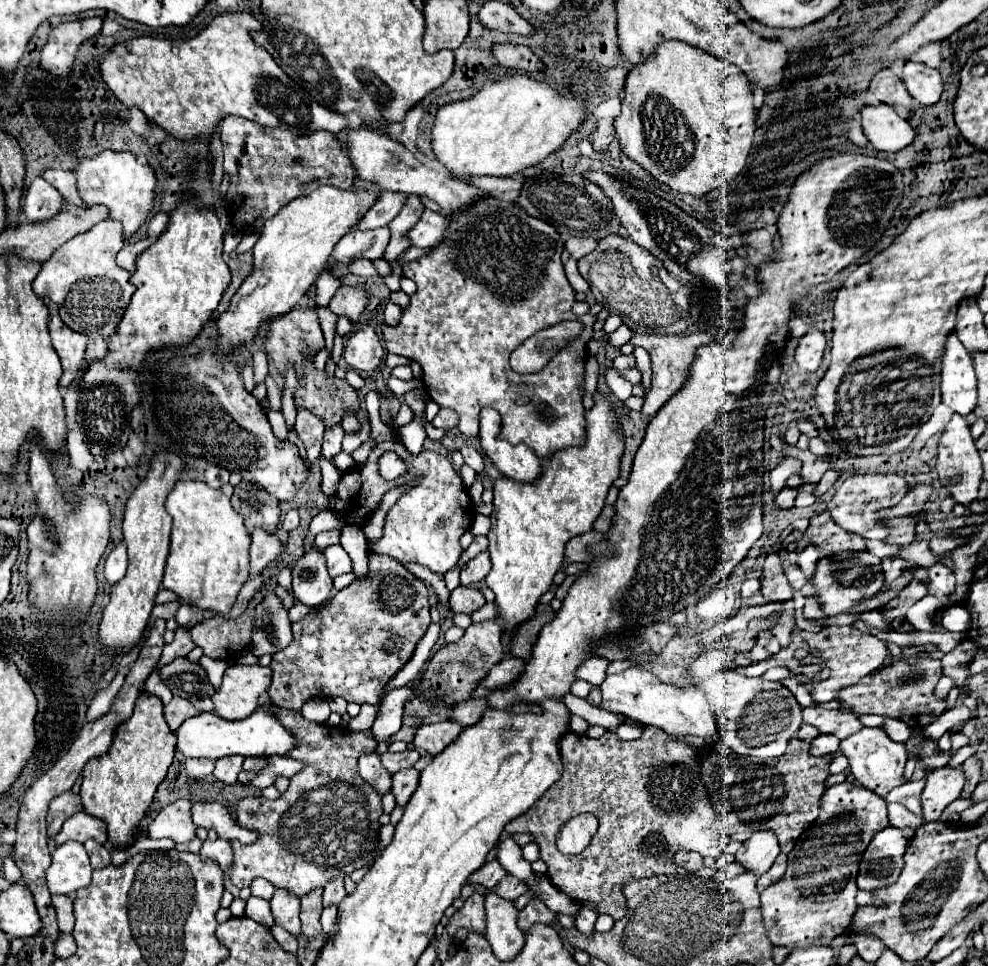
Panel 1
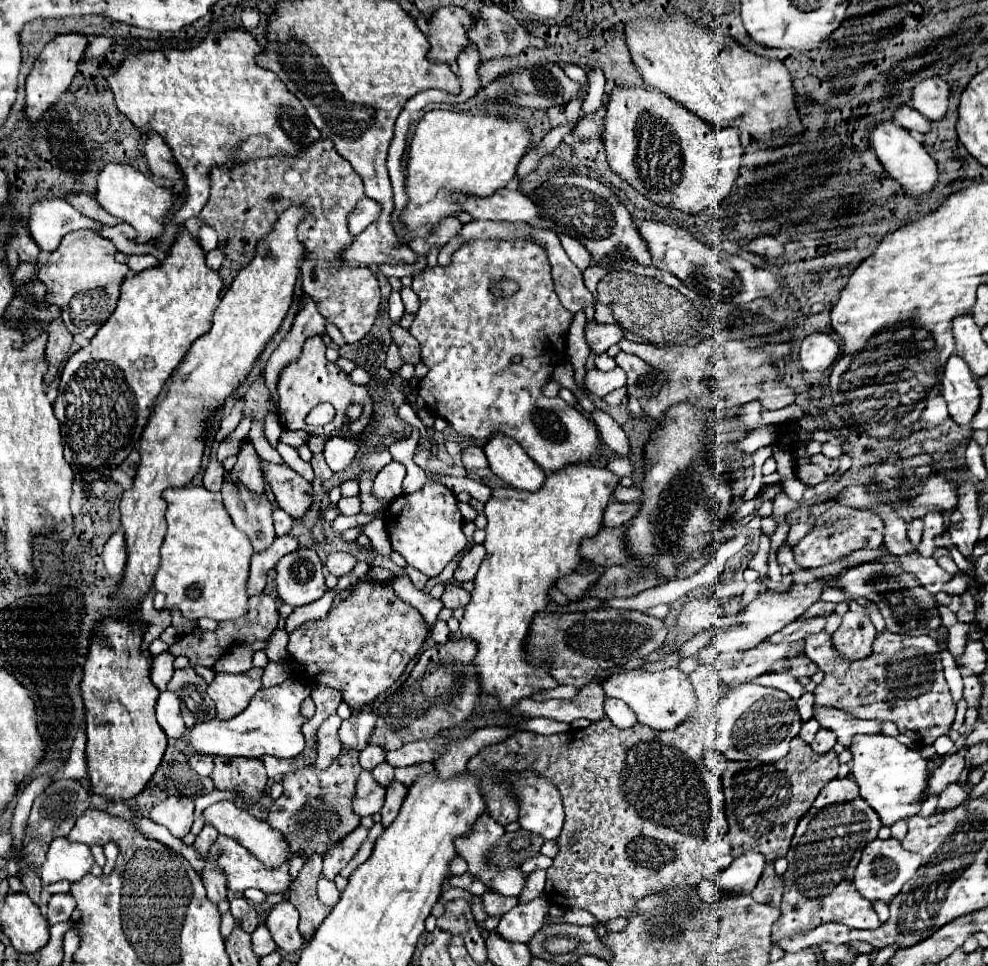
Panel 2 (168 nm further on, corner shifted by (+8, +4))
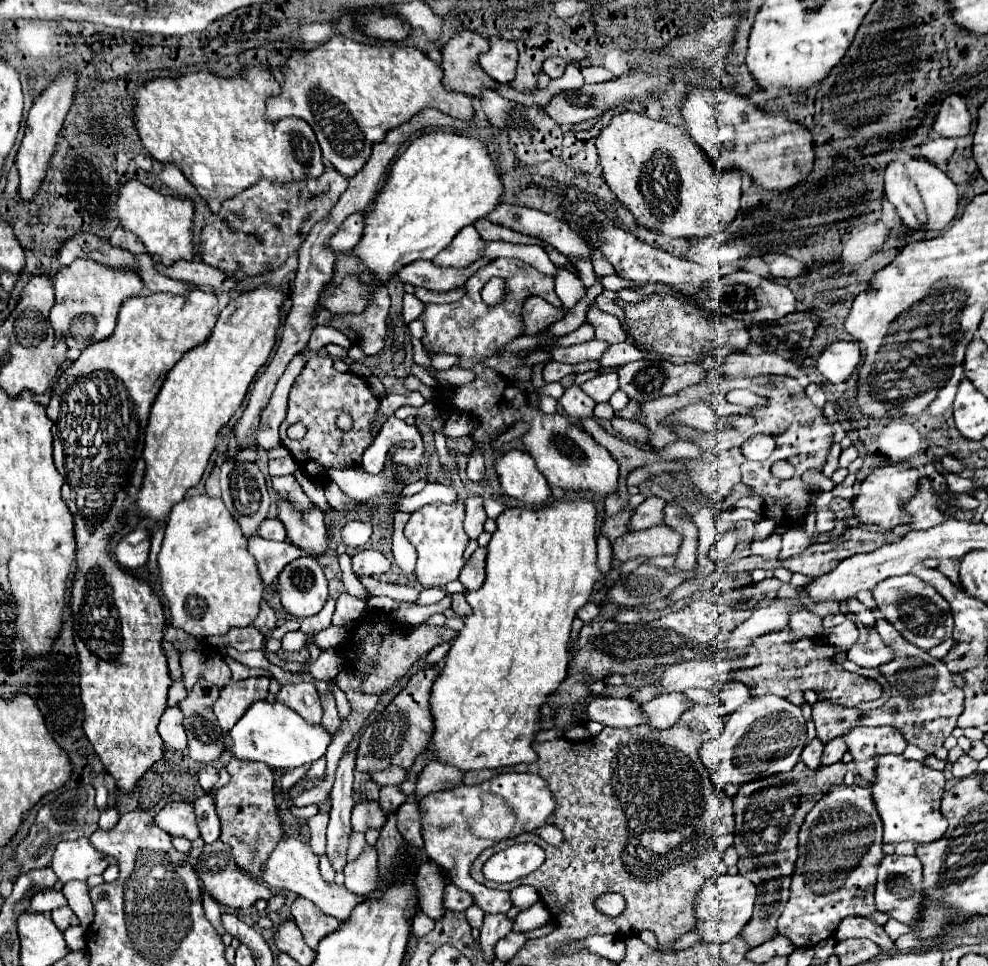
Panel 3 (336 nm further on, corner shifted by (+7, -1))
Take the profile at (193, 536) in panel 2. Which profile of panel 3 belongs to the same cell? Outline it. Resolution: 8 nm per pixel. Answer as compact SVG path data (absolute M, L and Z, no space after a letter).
M191 496L173 506L157 562L175 628L193 636L219 636L231 626L249 626L257 618L263 582L247 550L247 538L221 498Z

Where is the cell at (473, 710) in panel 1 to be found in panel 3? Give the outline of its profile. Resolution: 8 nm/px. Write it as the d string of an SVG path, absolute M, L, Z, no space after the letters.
M593 698L587 704L585 714L589 720L613 728L631 728L645 724L645 716L639 704L633 704L629 698Z

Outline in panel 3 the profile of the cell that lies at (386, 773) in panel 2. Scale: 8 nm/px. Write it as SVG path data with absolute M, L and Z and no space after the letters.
M381 786L379 804L385 810L385 814L389 814L389 810L397 810L403 800L405 800L405 794L401 792L399 786Z

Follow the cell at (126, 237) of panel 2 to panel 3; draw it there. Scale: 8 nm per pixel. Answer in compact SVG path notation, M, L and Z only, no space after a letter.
M153 260L155 262L155 268L161 270L161 274L167 274L175 280L181 280L181 282L189 282L189 284L195 284L195 286L211 286L211 288L219 288L227 276L217 270L217 268L211 268L209 264L201 262L201 260L179 260L177 264L173 266L165 266L163 262L159 260Z

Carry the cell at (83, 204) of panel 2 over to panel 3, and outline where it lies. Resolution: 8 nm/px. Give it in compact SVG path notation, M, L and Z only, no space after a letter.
M115 228L113 232L111 232L111 236L109 236L109 242L113 244L113 246L119 246L119 248L123 248L123 250L129 250L131 254L141 254L141 252L147 252L145 250L145 246L143 246L143 242L133 234L133 232L129 232L129 230L125 230L125 228Z

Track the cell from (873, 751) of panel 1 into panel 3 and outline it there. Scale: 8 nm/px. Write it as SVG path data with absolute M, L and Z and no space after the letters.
M879 754L873 758L875 760L875 780L871 782L871 792L873 792L873 802L875 808L883 820L883 842L897 844L903 840L909 842L933 842L941 838L947 830L947 822L939 812L943 788L945 788L945 776L939 770L927 768L925 764L917 760L905 760L901 754Z

